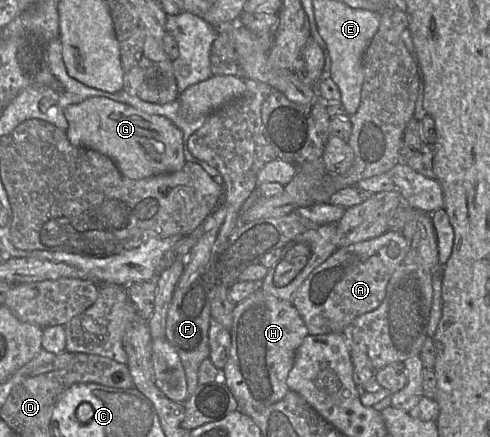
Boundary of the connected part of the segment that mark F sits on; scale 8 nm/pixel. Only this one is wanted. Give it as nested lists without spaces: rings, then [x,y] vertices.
[[[295,211],[280,217],[261,218],[247,223],[239,223],[227,239],[213,251],[205,265],[186,280],[179,278],[167,312],[165,337],[178,353],[185,369],[188,397],[199,384],[200,364],[210,356],[211,303],[218,288],[231,287],[248,266],[259,264],[267,253],[283,248],[297,235],[319,226],[321,225],[300,216]]]

